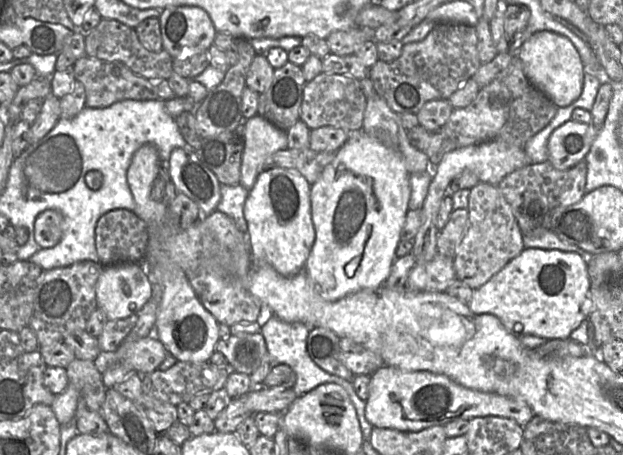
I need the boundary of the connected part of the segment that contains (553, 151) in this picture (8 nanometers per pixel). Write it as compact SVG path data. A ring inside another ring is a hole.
M569 120L556 128L548 139L548 161L558 170L567 170L584 160L596 127Z

